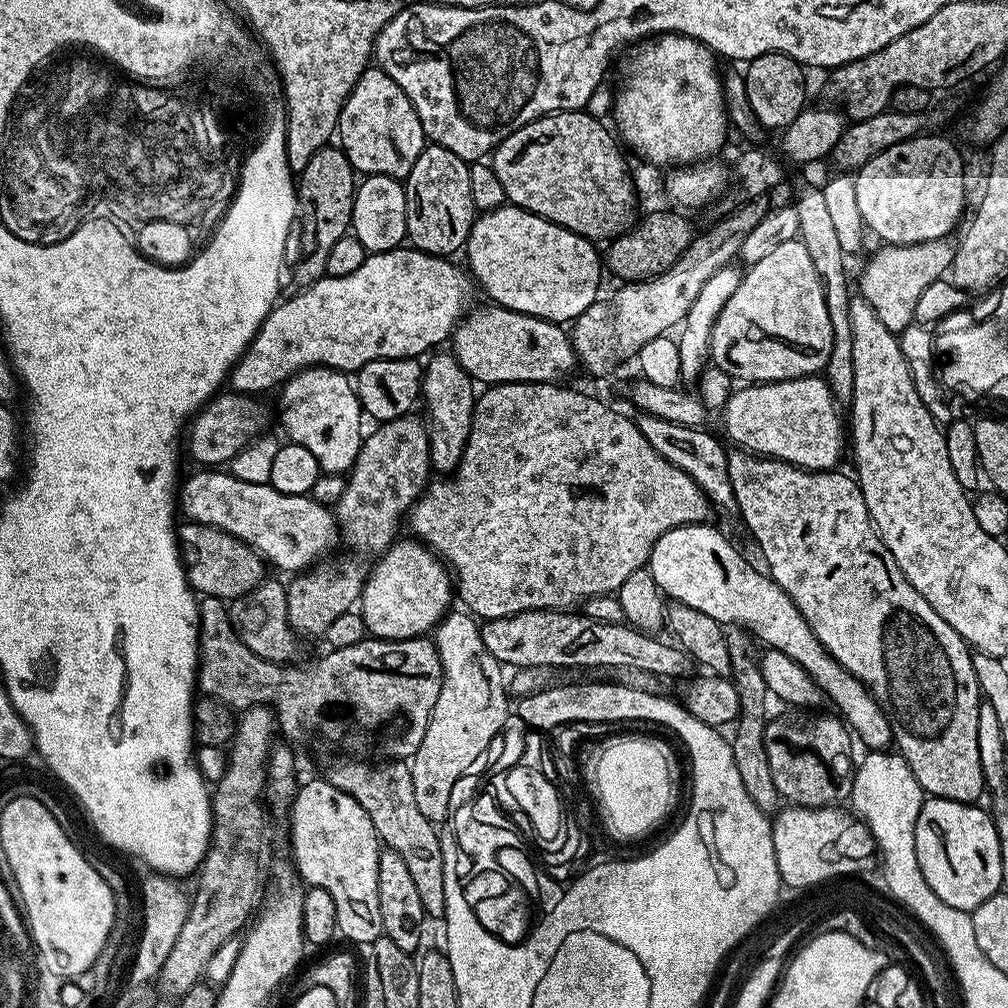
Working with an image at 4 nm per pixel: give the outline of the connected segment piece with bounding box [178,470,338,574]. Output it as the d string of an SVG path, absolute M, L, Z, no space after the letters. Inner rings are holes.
M228 470L196 471L200 472L179 485L179 511L183 515L185 512L189 521L220 528L246 542L271 567L273 564L287 574L303 573L324 558L319 556L326 555L338 541L338 525L333 509L327 504L319 504L311 495L291 496L274 490L269 483L242 482L242 478Z

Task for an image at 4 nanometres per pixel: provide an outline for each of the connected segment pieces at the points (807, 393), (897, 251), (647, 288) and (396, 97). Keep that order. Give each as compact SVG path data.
M819 375L799 376L793 380L773 380L771 384L749 383L733 391L724 403L724 432L733 440L737 449L758 456L767 456L792 464L795 468L807 468L810 472L827 472L835 469L840 455L846 452L846 428L840 425L840 416L836 413L838 404L833 399L831 386Z
M951 239L935 240L934 242L922 242L921 244L890 244L880 246L880 249L864 264L864 273L860 276L859 295L864 296L866 302L874 308L874 313L886 324L892 333L903 333L909 324L916 318L918 298L926 286L941 279L947 273L948 267L956 253L956 244Z
M760 202L744 203L748 204L734 209L717 224L710 225L701 236L700 233L693 235L690 246L680 255L678 262L674 262L674 266L648 280L621 283L609 304L594 303L574 321L570 335L581 369L585 368L592 376L604 376L614 371L623 360L631 356L633 359L642 346L650 342L650 338L671 333L683 324L702 286L706 286L706 281L713 274L718 274L718 270L729 267L739 257L746 234L762 222L765 205L760 205Z
M369 66L358 78L354 90L350 90L340 111L338 144L357 173L393 176L403 181L410 170L414 170L418 154L422 154L426 147L426 137L422 122L402 86L398 86L398 82L394 82L394 78L390 78L390 74L380 67Z

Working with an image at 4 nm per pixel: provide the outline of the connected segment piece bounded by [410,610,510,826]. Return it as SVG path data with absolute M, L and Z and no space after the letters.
M449 611L434 629L434 643L440 655L440 693L426 734L422 734L422 746L410 758L414 802L418 802L418 811L437 826L449 819L448 807L452 804L456 783L475 766L476 759L491 746L492 739L494 744L505 731L508 712L510 716L506 676L500 673L502 665L486 650L480 624L467 611L459 611Z

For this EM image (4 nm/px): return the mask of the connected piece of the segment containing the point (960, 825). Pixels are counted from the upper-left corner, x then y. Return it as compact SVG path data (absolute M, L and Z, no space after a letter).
M928 796L918 814L914 838L922 878L926 878L930 890L934 890L934 894L938 894L938 898L942 898L946 906L954 906L954 910L962 910L970 914L978 906L982 906L986 898L1001 891L1002 850L996 822L991 811L983 812L976 804L963 804L941 796Z

